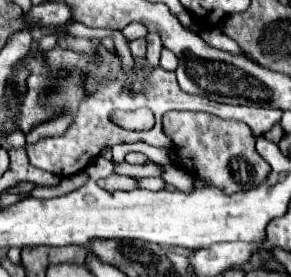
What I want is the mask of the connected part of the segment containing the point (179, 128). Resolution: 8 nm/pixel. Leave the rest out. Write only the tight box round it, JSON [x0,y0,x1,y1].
[163,111,269,193]

